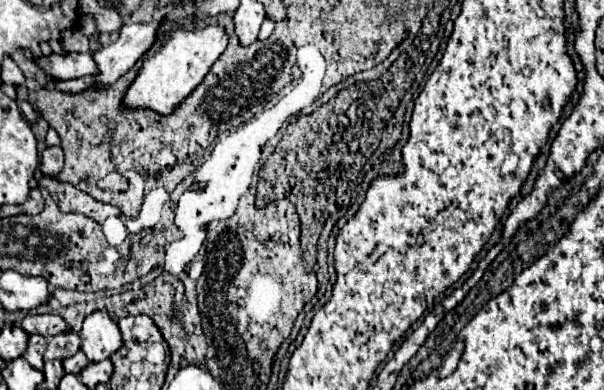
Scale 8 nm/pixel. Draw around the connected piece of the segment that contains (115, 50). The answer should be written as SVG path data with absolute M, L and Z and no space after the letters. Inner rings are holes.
M124 20L124 26L122 26L122 30L120 30L120 38L118 38L114 44L110 44L110 46L100 48L100 50L94 52L94 60L96 60L100 72L98 72L96 76L78 78L78 80L58 80L56 88L62 90L62 92L72 92L72 94L76 94L76 92L88 90L88 88L92 88L92 86L110 86L110 84L114 84L122 74L126 74L126 72L140 60L142 54L146 54L146 52L152 48L152 44L156 42L158 28L160 28L160 22L134 24L134 22Z

